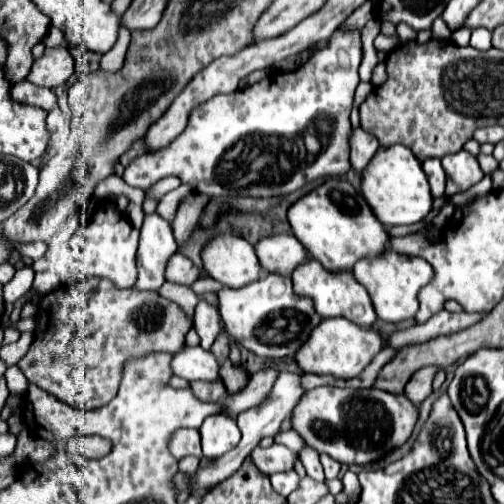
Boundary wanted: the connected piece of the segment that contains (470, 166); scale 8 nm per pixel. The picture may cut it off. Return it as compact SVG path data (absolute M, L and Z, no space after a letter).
M459 151L459 153L451 153L445 155L441 159L445 175L447 175L447 195L455 195L461 191L467 191L471 185L479 183L483 179L483 171L477 163L477 159L467 153L467 151Z

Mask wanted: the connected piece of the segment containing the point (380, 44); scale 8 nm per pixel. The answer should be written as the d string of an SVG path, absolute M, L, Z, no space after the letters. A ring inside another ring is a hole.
M379 33L374 40L374 47L376 50L383 50L385 52L389 52L400 43L400 38L397 34L393 35L392 37L387 37L382 33Z

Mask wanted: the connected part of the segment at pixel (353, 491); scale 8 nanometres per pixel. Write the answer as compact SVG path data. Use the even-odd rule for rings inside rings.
M347 471L341 481L343 481L343 493L347 493L351 499L359 495L359 479L357 479L357 473Z

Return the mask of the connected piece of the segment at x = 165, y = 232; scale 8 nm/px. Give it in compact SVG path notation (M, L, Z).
M151 213L145 215L141 237L139 237L139 259L137 259L137 281L135 289L139 291L157 291L165 277L167 259L177 251L177 243L173 239L171 223L161 215Z

